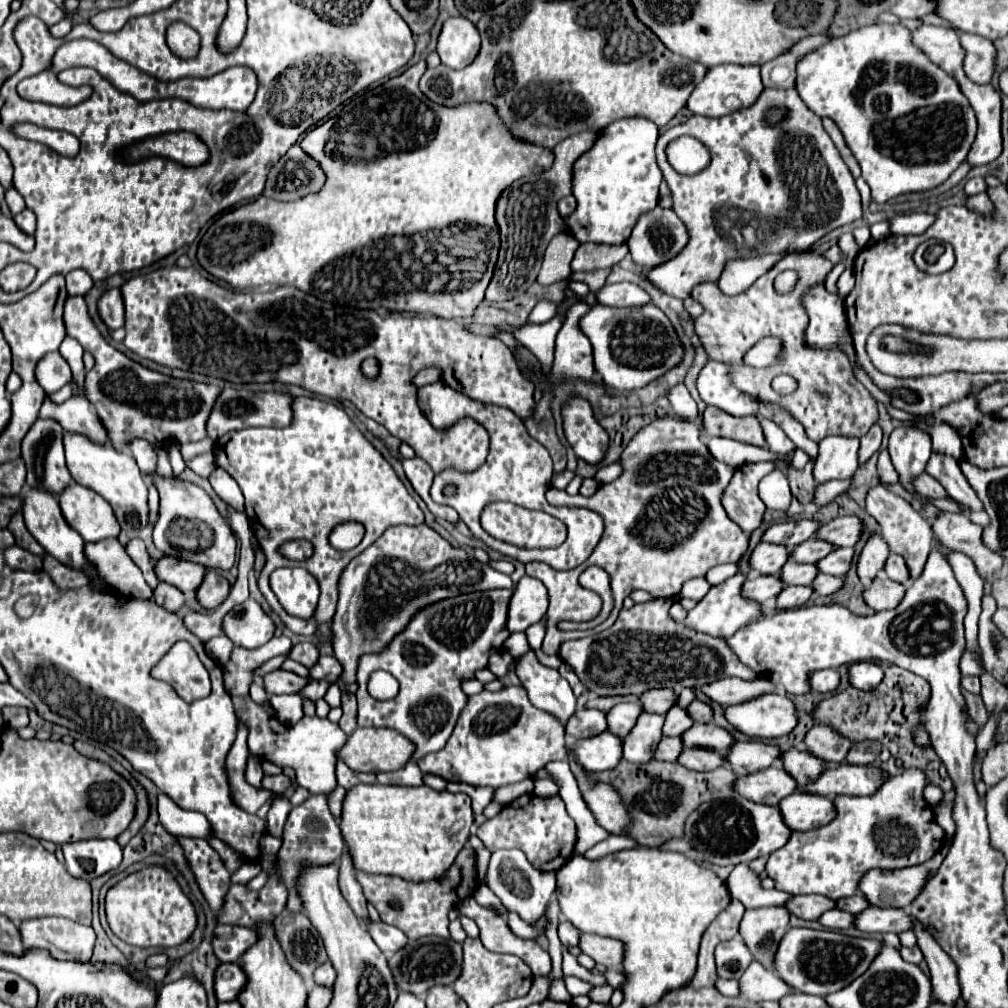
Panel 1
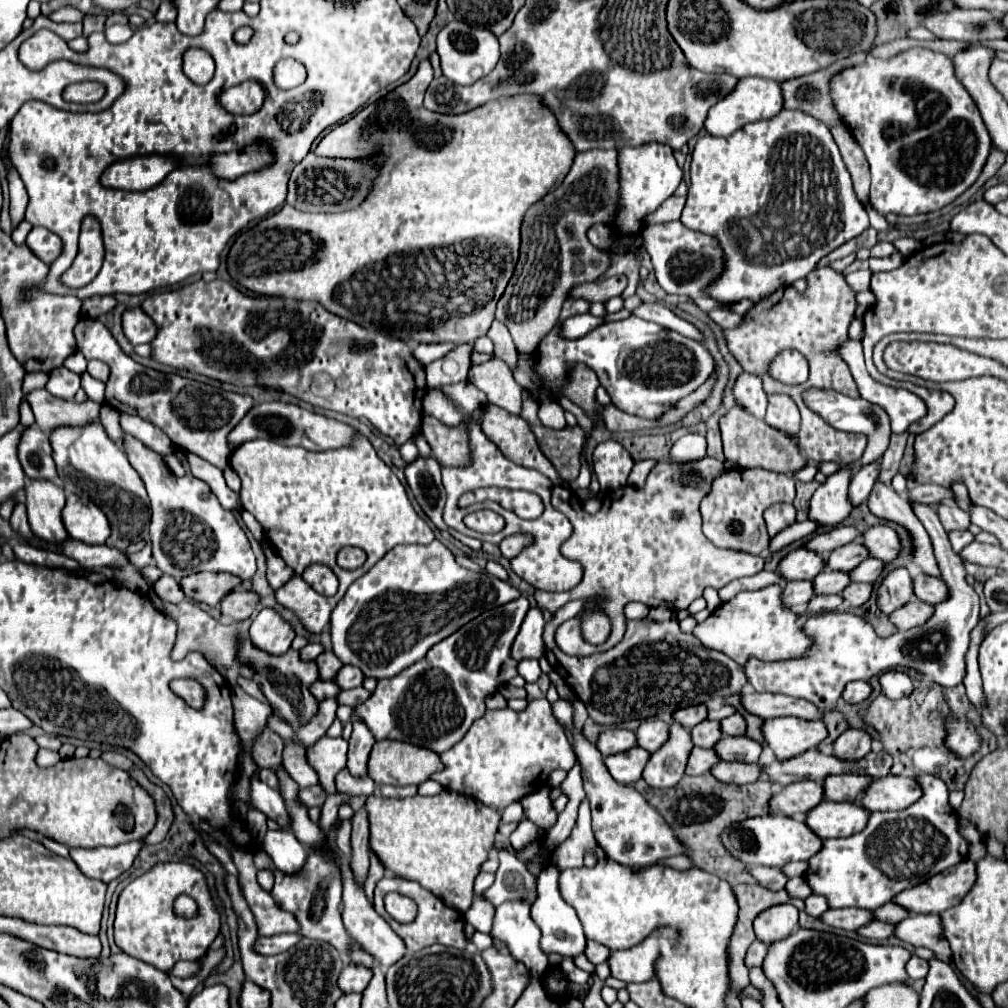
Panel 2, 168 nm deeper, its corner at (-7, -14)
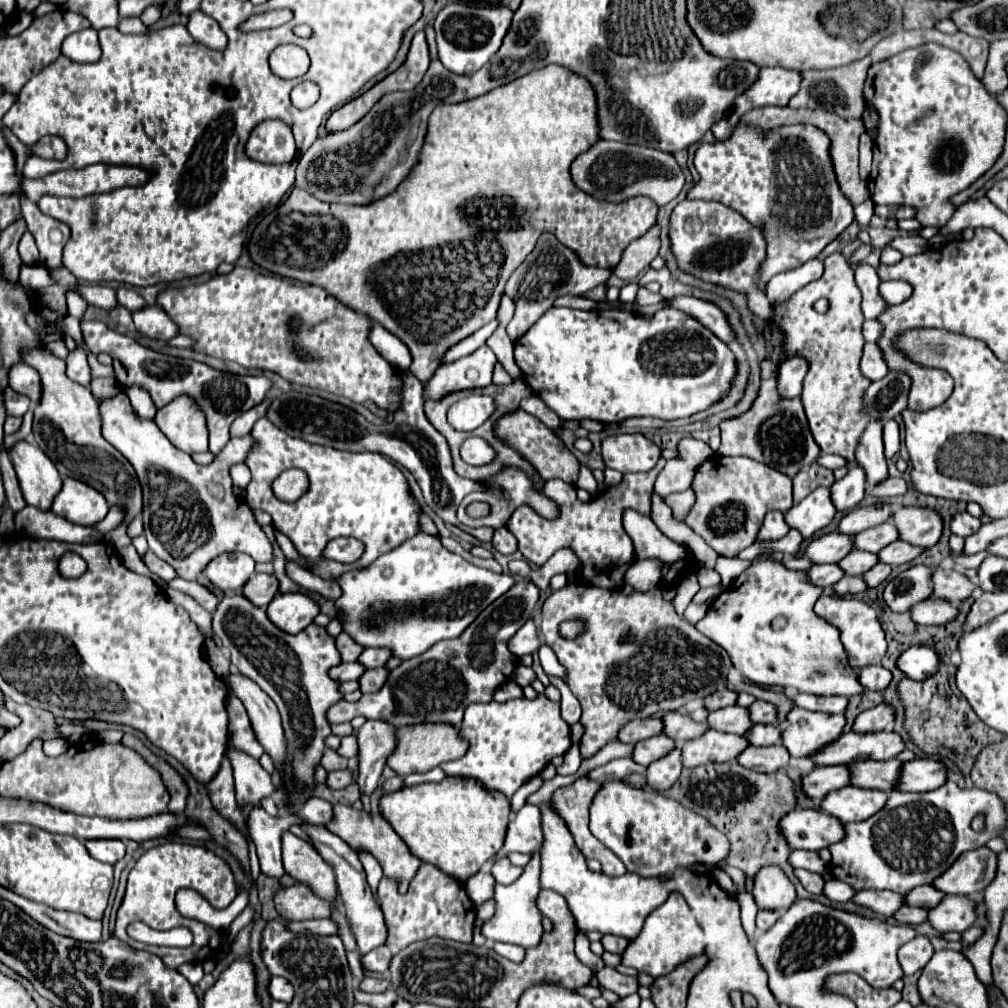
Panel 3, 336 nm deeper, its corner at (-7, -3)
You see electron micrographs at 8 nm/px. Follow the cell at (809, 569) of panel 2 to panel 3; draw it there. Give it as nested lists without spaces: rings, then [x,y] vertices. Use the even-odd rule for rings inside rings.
[[[831,532],[821,538],[815,538],[805,548],[805,556],[813,564],[835,564],[837,560],[845,558],[853,548],[853,540],[849,536]]]

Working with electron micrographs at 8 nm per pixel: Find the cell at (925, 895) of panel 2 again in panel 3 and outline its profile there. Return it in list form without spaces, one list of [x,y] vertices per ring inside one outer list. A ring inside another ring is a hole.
[[[975,848],[961,854],[945,874],[931,882],[943,894],[981,894],[995,878],[997,860],[989,848]]]

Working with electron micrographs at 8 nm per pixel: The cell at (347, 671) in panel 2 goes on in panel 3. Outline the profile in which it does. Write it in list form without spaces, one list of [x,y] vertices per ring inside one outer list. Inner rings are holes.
[[[365,648],[361,652],[361,656],[357,658],[357,662],[365,668],[379,668],[379,666],[385,666],[389,658],[389,650],[383,650],[383,648]]]

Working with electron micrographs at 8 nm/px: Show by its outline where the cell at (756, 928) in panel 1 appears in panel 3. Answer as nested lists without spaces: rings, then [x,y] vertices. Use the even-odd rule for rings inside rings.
[[[765,866],[755,876],[753,898],[759,910],[771,910],[781,914],[795,902],[795,886],[779,868]]]

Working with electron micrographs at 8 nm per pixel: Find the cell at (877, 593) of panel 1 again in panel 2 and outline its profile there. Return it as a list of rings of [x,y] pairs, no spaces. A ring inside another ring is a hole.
[[[915,599],[915,601],[907,603],[905,607],[899,607],[897,611],[893,611],[889,615],[889,619],[897,629],[907,631],[913,627],[921,627],[921,623],[927,623],[929,615],[933,615],[933,607],[929,603]]]

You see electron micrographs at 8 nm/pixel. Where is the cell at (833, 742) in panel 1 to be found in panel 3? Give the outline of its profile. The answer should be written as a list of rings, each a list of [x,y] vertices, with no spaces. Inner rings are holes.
[[[879,704],[871,710],[865,710],[861,712],[855,722],[853,722],[853,732],[861,732],[861,734],[867,734],[867,732],[881,732],[881,730],[887,730],[893,722],[893,710],[885,704]]]

